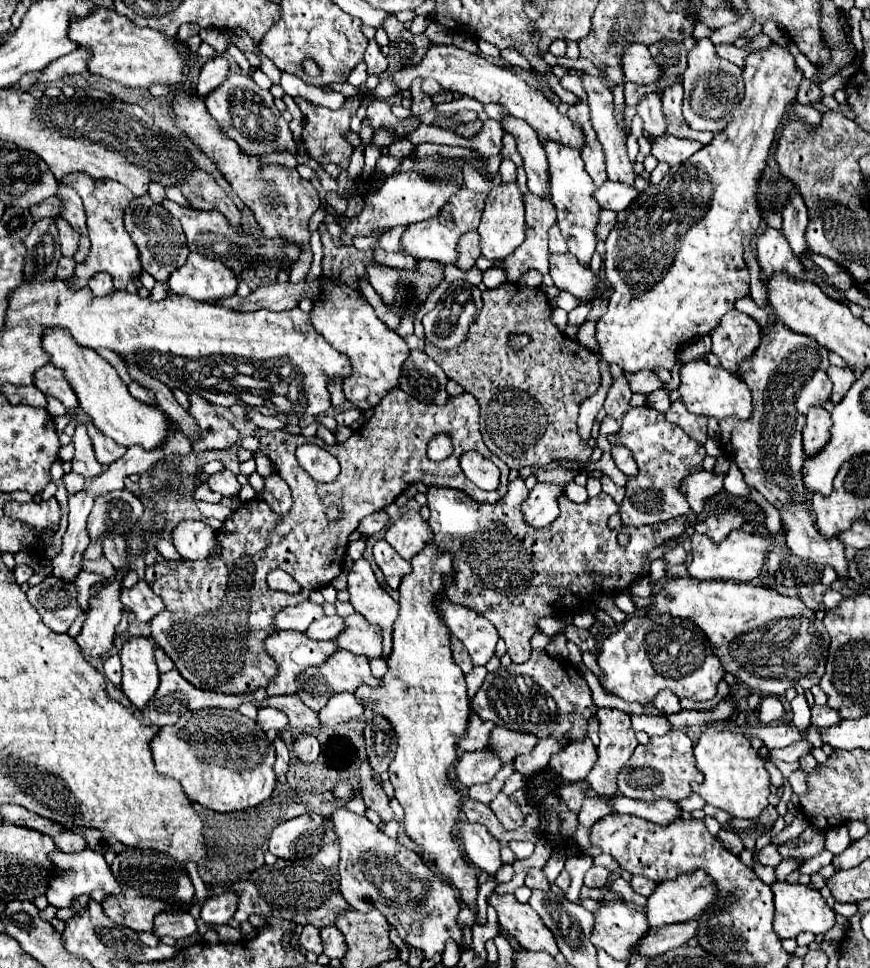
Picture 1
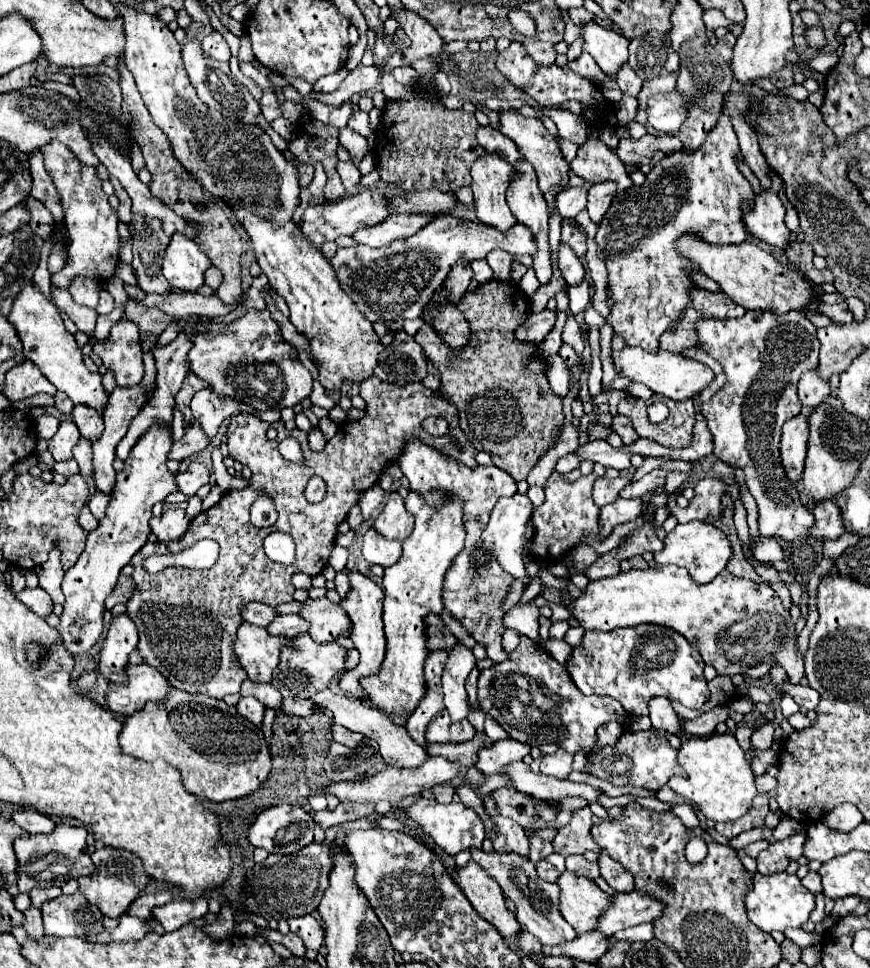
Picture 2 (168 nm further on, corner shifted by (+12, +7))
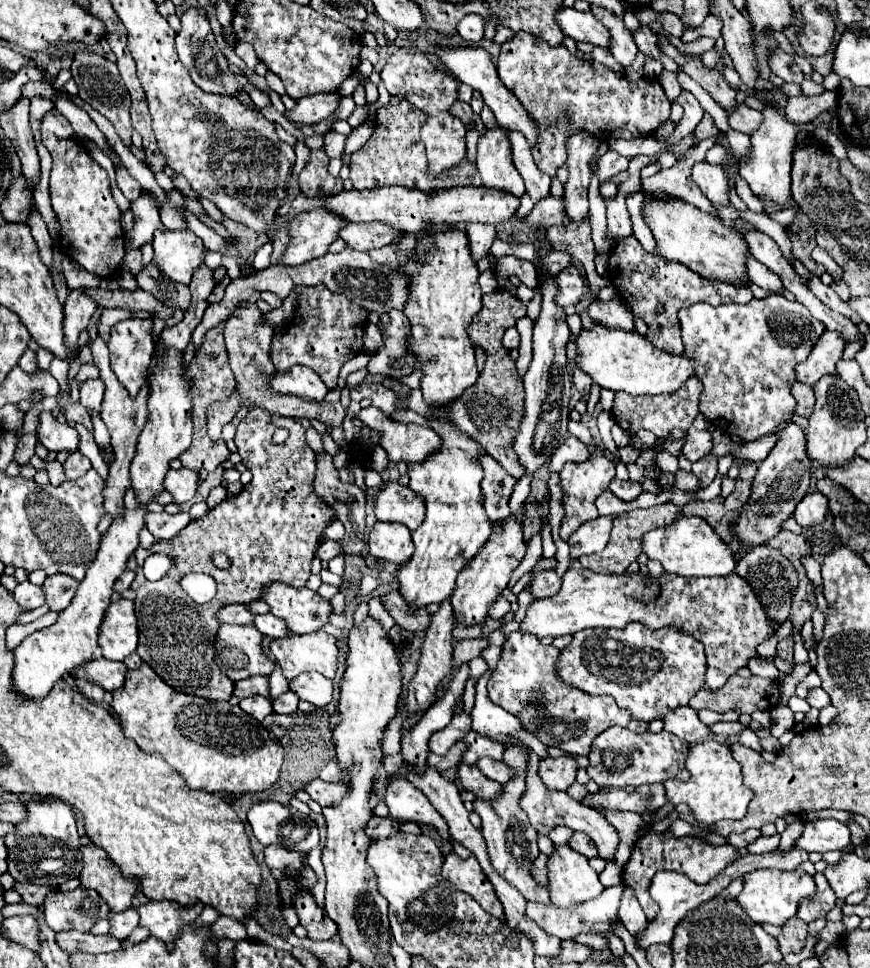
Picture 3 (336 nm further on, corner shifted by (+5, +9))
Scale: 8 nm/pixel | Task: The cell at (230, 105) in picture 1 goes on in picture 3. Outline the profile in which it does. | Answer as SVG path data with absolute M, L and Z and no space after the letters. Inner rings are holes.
M186 8L180 16L180 30L176 32L176 50L182 60L182 64L188 68L192 80L196 86L200 86L204 92L210 94L236 94L236 90L244 90L236 84L234 74L228 70L228 60L220 52L216 38L212 34L210 22L204 14L200 14L196 8Z

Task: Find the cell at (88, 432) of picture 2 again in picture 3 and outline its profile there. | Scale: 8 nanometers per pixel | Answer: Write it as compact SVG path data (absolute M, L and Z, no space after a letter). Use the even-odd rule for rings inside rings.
M100 378L96 380L86 380L80 386L80 404L84 408L92 408L92 410L100 410L104 398L104 382Z

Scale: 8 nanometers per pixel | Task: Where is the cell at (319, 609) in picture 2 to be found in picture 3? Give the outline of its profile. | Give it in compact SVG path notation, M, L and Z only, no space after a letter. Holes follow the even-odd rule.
M272 582L268 586L268 590L262 590L262 598L268 606L270 606L270 614L282 618L288 626L288 630L292 634L310 634L310 632L318 632L320 626L324 626L328 622L328 614L332 612L330 602L324 600L318 592L304 588L292 588L286 586L282 582Z

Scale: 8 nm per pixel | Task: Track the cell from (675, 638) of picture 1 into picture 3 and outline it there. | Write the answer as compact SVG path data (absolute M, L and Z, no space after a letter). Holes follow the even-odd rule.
M630 622L622 630L590 628L572 634L572 642L560 652L556 674L558 680L562 680L566 686L574 686L592 696L610 694L614 696L616 704L620 708L630 710L634 718L652 722L664 718L670 710L676 710L676 706L688 706L688 700L704 686L706 654L704 654L704 646L698 640L674 628L660 628L650 632L650 628L642 626L642 622Z

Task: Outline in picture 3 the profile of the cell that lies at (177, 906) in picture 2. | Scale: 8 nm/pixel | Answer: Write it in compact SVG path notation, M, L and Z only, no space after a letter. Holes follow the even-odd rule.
M148 902L138 910L140 926L150 930L150 936L170 942L174 934L178 934L184 926L190 926L196 916L202 912L202 904L198 906L178 906L176 902Z

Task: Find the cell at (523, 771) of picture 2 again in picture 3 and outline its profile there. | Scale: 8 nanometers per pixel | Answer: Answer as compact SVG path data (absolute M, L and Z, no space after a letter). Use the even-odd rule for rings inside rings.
M478 758L476 768L490 780L496 780L500 784L508 782L510 778L514 778L514 772L500 760L490 760L490 758Z

